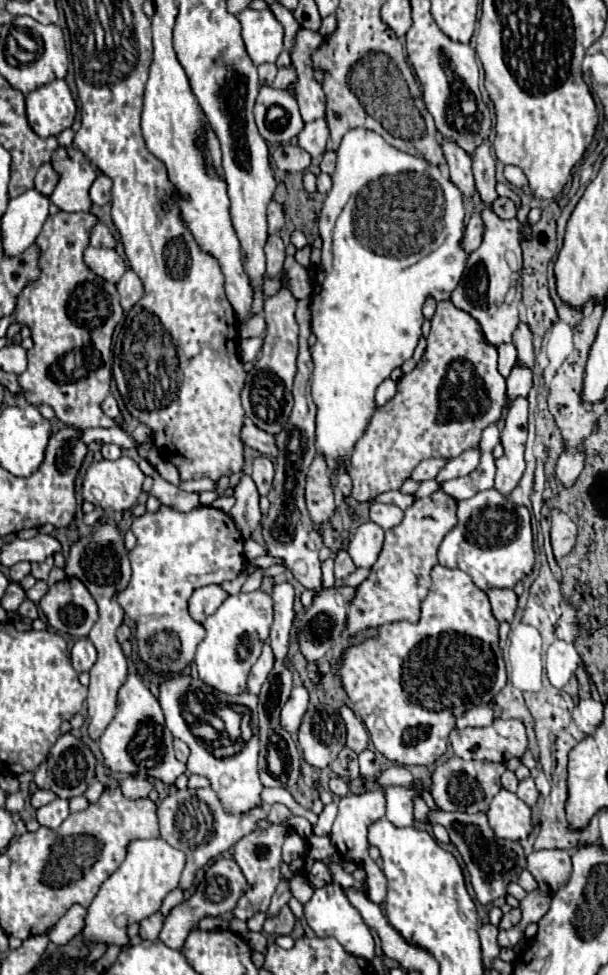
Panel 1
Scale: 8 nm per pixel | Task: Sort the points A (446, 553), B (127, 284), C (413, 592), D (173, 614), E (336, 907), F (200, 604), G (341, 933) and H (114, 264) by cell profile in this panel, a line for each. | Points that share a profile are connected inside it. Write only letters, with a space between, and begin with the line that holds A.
A
B
C
D
E G
F
H

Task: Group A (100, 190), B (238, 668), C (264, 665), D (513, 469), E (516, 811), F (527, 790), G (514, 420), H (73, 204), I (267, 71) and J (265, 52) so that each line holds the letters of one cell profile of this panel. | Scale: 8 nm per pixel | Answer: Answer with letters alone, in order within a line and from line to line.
A
B
C
D G
E
F
H
I
J

